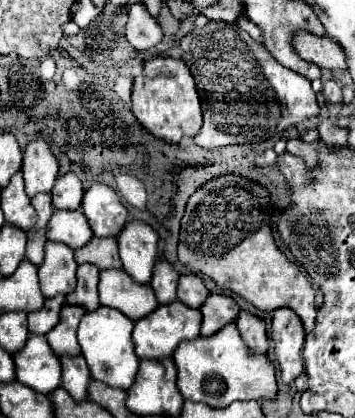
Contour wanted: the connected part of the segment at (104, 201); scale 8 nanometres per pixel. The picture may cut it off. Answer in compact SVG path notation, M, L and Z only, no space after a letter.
M94 183L82 197L82 211L96 237L116 237L128 221L128 211L116 191L108 185Z

